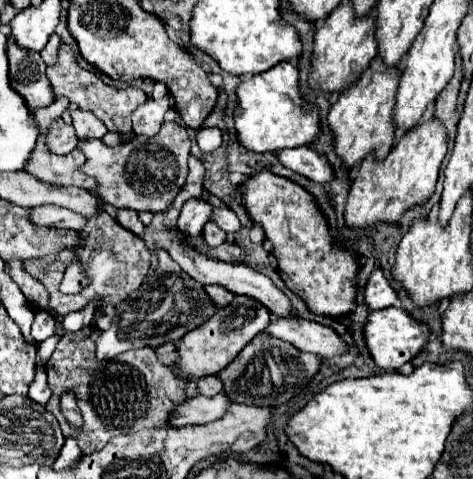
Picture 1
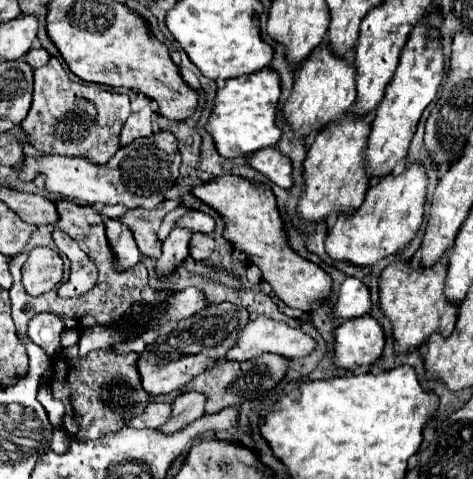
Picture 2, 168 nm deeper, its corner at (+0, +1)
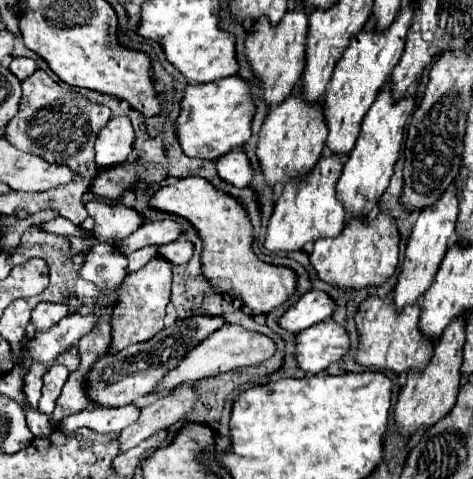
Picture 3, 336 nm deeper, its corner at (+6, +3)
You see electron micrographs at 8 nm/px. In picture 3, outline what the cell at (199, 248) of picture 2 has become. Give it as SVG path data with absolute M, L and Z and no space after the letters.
M176 240L176 242L170 242L166 246L160 246L156 250L156 256L164 258L172 266L178 266L182 262L188 262L192 258L192 252L194 252L194 246L188 240Z

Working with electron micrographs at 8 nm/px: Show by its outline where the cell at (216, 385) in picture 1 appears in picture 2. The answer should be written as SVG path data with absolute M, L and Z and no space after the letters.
M182 392L174 402L172 402L172 420L160 428L160 432L176 432L190 424L192 420L204 416L204 404L206 396L202 392Z

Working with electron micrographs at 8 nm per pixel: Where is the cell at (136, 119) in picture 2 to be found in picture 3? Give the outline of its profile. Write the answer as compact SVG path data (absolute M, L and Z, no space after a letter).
M126 116L112 118L96 138L96 166L98 170L108 170L120 166L128 160L132 152L134 130Z

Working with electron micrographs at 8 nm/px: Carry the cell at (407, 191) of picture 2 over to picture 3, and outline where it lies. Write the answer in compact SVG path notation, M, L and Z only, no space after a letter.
M378 212L372 222L358 222L358 218L350 220L350 224L342 230L342 234L338 234L338 238L322 238L314 242L310 264L320 280L340 290L362 290L380 286L396 270L398 242L400 236L394 220L386 212Z

